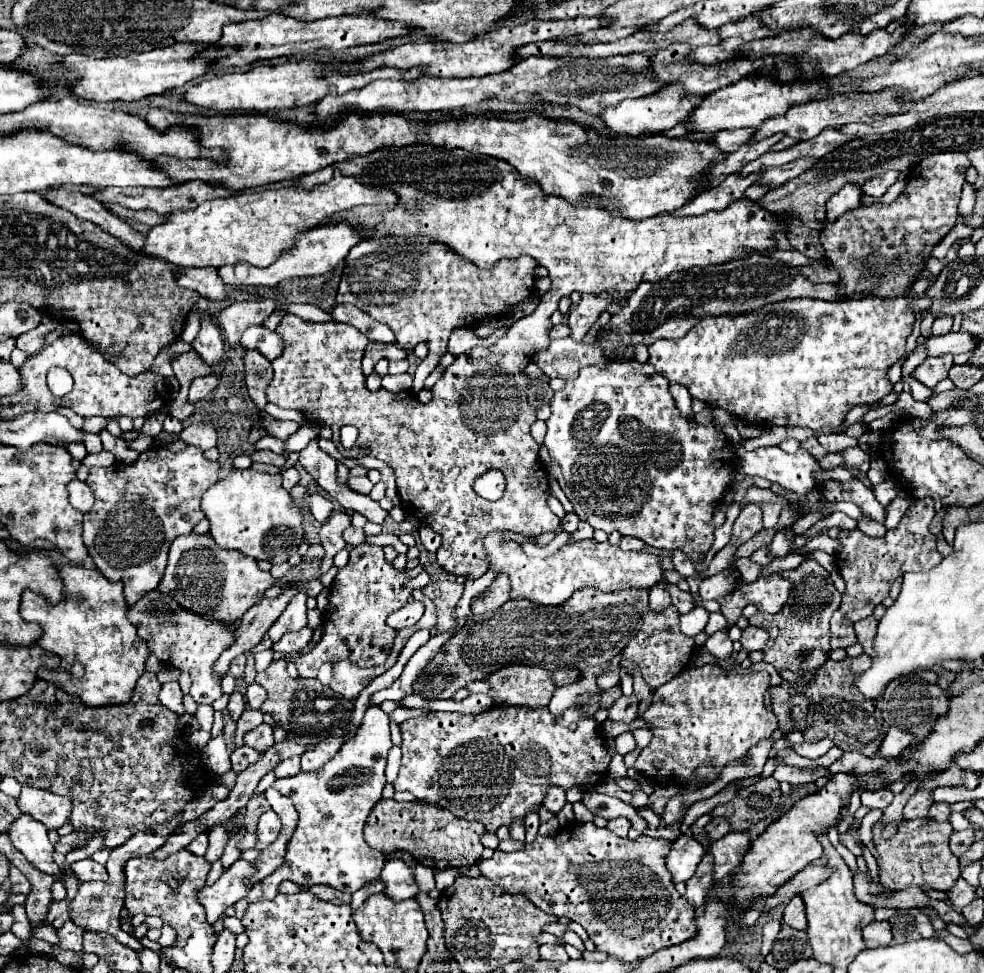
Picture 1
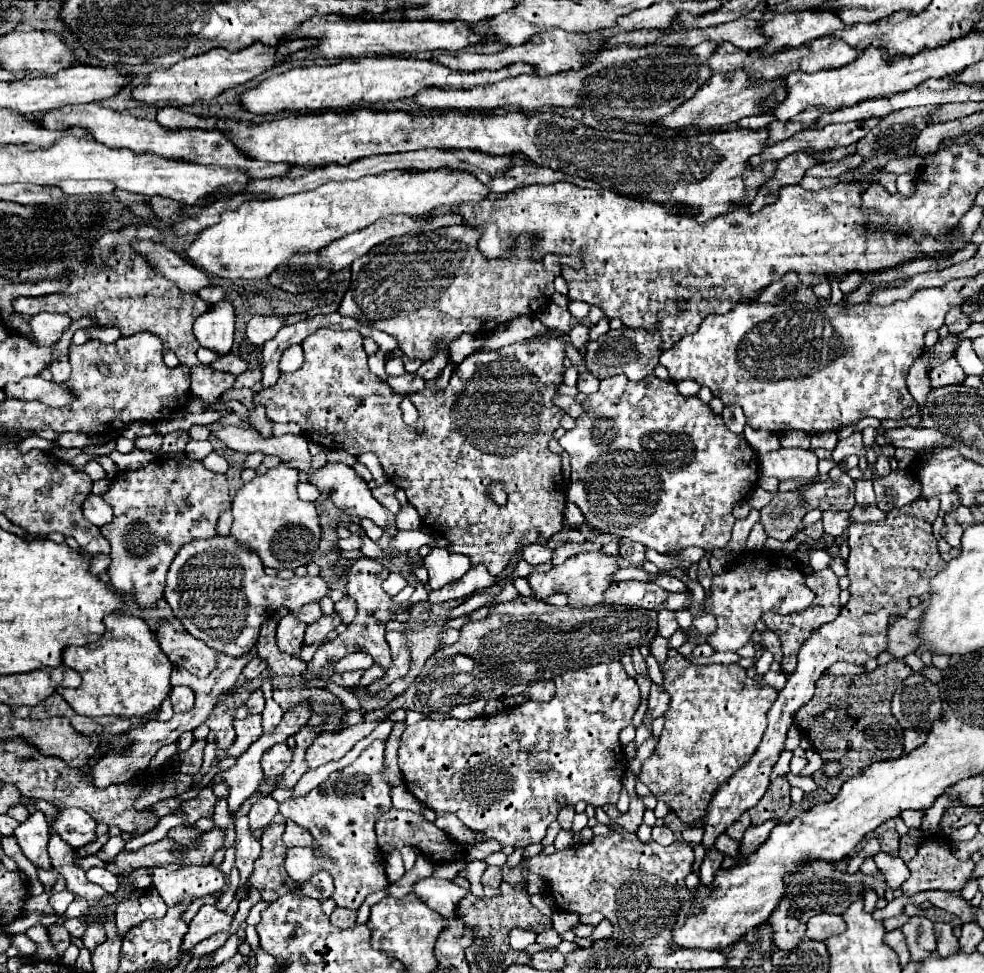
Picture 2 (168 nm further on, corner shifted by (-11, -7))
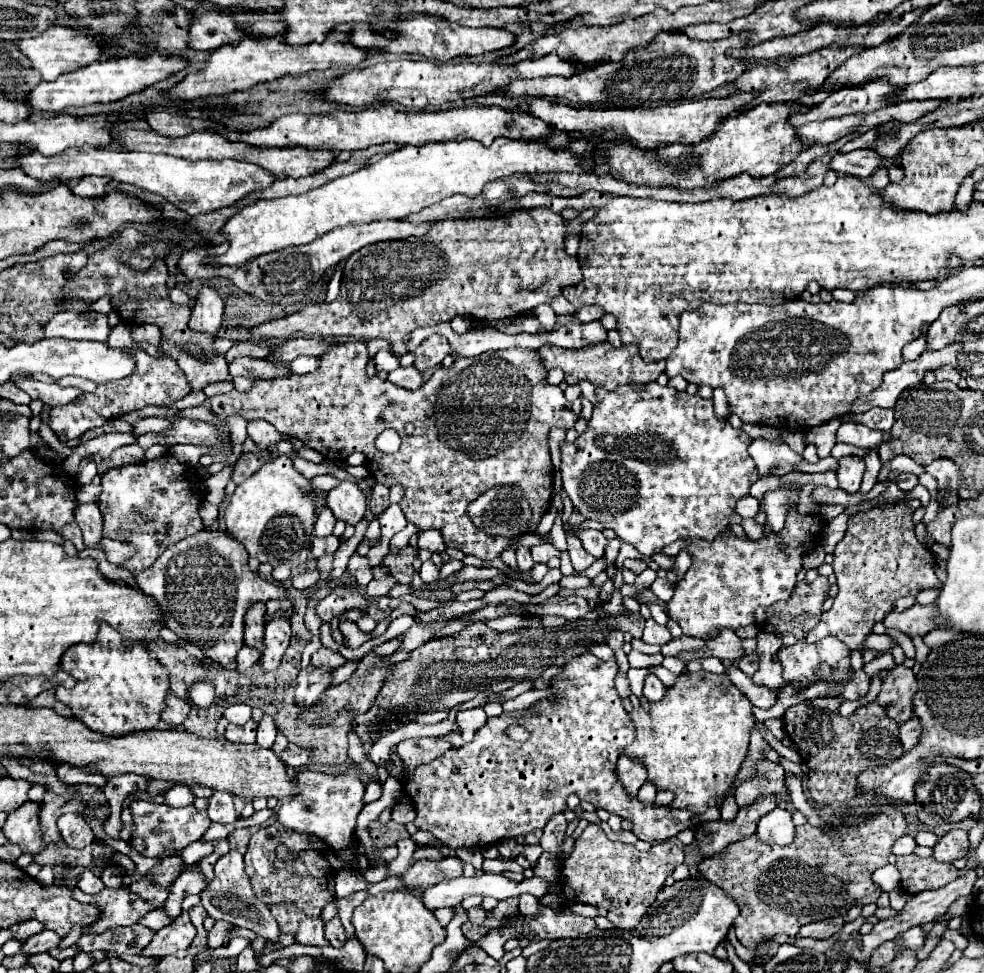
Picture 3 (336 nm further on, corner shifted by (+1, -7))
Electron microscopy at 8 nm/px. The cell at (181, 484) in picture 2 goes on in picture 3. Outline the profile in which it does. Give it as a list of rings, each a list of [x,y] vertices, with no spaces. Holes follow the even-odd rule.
[[[164,453],[152,461],[116,467],[102,475],[104,491],[98,505],[104,517],[104,537],[128,541],[140,549],[122,565],[124,569],[132,573],[148,569],[170,543],[178,543],[180,539],[204,529],[198,515],[202,493],[194,487],[194,479],[198,479],[196,471],[182,465],[170,453]]]

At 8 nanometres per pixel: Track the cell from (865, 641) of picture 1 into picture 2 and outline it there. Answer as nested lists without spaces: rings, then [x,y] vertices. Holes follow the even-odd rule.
[[[898,617],[896,623],[888,625],[888,653],[894,659],[904,659],[908,653],[916,651],[916,637],[912,633],[918,629],[920,621],[910,621],[906,617]]]

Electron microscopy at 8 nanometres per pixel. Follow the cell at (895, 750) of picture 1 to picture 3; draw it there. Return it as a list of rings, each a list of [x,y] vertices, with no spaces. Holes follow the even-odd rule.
[[[912,717],[912,719],[908,719],[906,723],[900,725],[900,741],[902,741],[906,751],[912,749],[914,745],[918,745],[918,741],[922,737],[922,731],[924,729],[922,729],[922,723],[920,723],[918,717]]]

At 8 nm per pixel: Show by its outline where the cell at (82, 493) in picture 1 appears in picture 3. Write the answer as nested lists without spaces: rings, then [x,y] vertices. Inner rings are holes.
[[[80,503],[76,509],[76,521],[84,533],[84,545],[90,549],[102,549],[102,515],[96,503]]]

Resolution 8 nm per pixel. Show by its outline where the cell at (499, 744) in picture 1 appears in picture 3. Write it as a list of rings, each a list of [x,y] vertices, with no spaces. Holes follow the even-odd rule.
[[[590,653],[574,657],[572,661],[568,661],[568,665],[564,665],[564,671],[560,673],[566,675],[568,681],[558,681],[556,685],[552,685],[552,691],[558,693],[556,703],[538,701],[530,709],[492,717],[476,733],[472,743],[458,749],[450,749],[430,765],[418,767],[404,785],[416,809],[414,825],[418,829],[430,831],[450,849],[482,849],[488,845],[496,845],[504,839],[522,837],[534,829],[544,829],[552,815],[566,809],[566,797],[570,793],[576,793],[582,801],[590,801],[594,807],[602,807],[608,813],[616,813],[618,817],[632,821],[632,831],[642,841],[668,841],[686,829],[696,833],[702,823],[694,823],[694,813],[668,809],[656,803],[642,803],[636,797],[628,797],[624,785],[618,781],[616,761],[622,751],[634,741],[636,727],[624,711],[618,691],[614,687],[616,673],[616,659],[602,661]],[[514,723],[524,725],[532,733],[532,737],[524,743],[512,741],[504,733],[504,729]]]

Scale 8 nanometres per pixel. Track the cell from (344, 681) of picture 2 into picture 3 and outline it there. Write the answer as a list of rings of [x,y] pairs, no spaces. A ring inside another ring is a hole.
[[[320,647],[312,655],[310,661],[312,661],[314,667],[330,667],[330,669],[336,669],[336,667],[344,665],[347,660],[339,653],[334,653],[334,651],[326,649],[326,647]]]

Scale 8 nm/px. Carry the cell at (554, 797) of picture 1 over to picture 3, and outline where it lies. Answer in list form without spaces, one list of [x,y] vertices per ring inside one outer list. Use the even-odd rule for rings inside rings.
[[[556,813],[544,827],[544,835],[540,839],[540,845],[548,853],[558,853],[560,845],[566,837],[566,819],[562,813]]]

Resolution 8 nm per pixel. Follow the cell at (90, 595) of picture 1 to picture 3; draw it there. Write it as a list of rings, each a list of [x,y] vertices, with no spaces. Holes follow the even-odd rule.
[[[110,625],[100,627],[96,643],[72,645],[62,657],[62,669],[76,677],[76,685],[70,691],[56,691],[56,699],[70,707],[72,715],[92,731],[108,737],[122,737],[152,731],[160,721],[170,693],[168,669],[148,659],[148,651],[140,643],[130,649],[124,647],[120,633]]]

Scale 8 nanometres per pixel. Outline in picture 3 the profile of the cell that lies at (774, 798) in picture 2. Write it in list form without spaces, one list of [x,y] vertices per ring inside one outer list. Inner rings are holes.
[[[758,761],[756,763],[756,771],[750,779],[742,781],[734,795],[736,795],[736,803],[738,807],[746,807],[748,803],[752,803],[758,797],[764,795],[780,795],[784,791],[784,769],[778,763],[772,761]]]

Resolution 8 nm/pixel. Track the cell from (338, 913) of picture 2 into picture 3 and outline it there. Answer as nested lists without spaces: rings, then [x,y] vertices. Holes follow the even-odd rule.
[[[334,917],[332,921],[328,921],[328,923],[324,925],[324,933],[326,933],[328,943],[330,943],[332,947],[336,947],[336,949],[340,949],[340,947],[346,943],[344,927],[342,927],[342,923],[340,923],[338,917]]]

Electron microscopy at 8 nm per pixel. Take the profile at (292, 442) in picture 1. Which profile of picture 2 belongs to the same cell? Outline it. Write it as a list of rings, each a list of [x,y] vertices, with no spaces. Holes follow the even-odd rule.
[[[280,463],[264,475],[244,483],[232,501],[232,537],[246,549],[258,553],[266,567],[296,569],[308,565],[320,543],[320,521],[314,503],[306,503],[296,493],[298,469]]]

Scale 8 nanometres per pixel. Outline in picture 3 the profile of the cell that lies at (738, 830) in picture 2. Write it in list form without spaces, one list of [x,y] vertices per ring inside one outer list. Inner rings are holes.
[[[728,795],[728,797],[724,799],[724,803],[722,803],[722,807],[720,807],[720,813],[722,813],[722,819],[724,819],[724,821],[732,821],[732,819],[736,817],[738,805],[736,805],[736,801],[734,801],[734,795]]]

